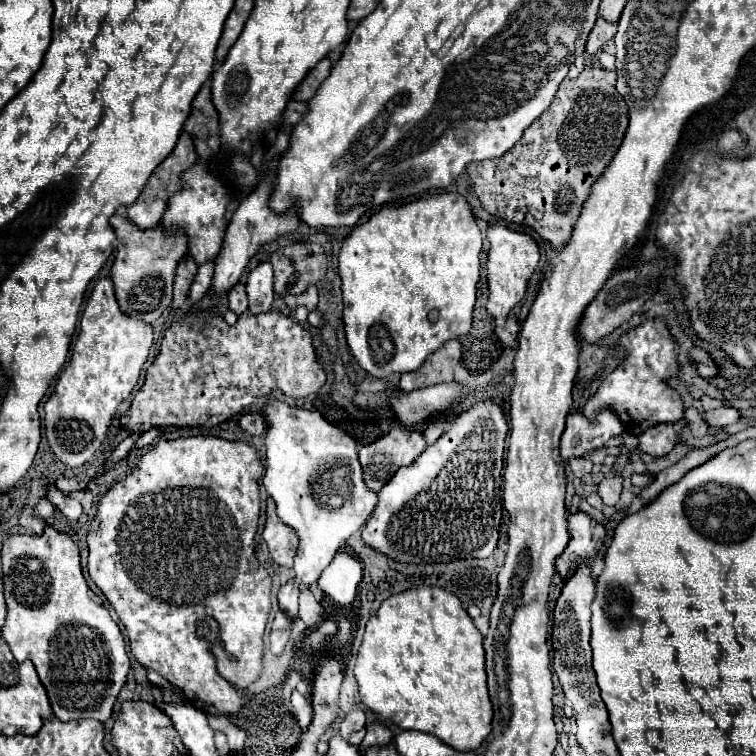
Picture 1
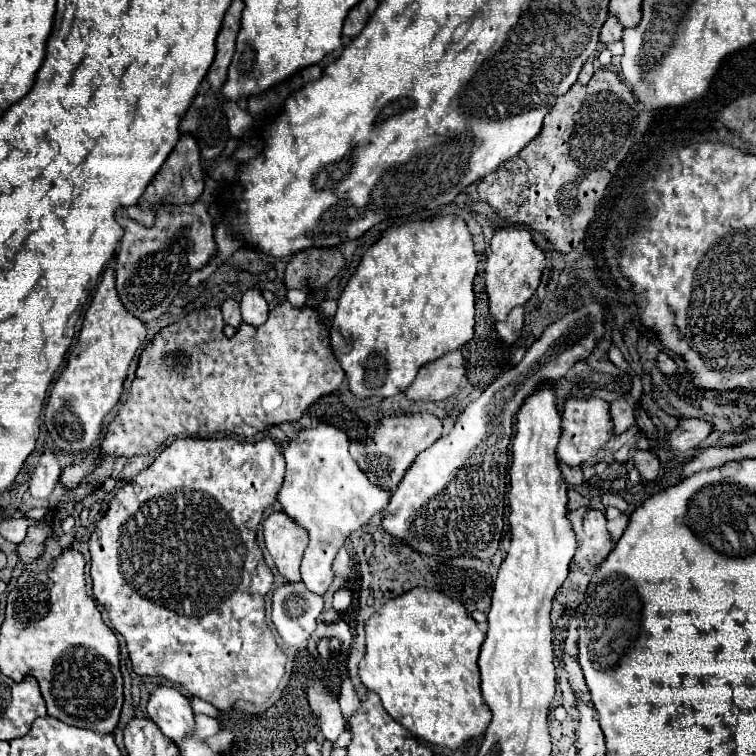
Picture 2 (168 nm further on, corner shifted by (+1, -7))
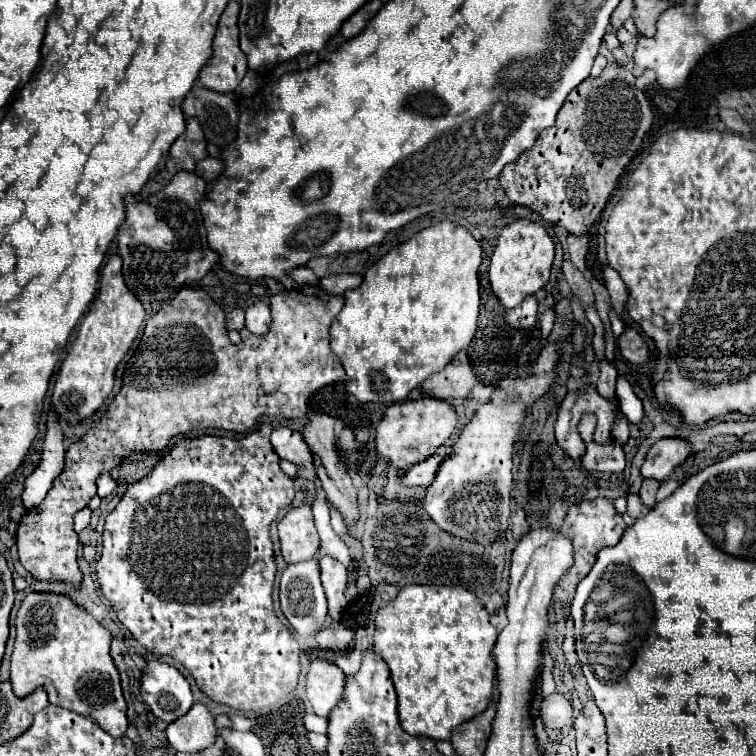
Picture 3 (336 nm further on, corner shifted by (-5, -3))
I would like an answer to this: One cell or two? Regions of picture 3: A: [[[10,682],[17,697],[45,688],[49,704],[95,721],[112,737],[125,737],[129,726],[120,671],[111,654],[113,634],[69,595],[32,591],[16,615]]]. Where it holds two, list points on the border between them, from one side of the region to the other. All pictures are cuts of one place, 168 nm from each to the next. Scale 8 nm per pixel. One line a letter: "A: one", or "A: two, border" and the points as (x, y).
A: one

